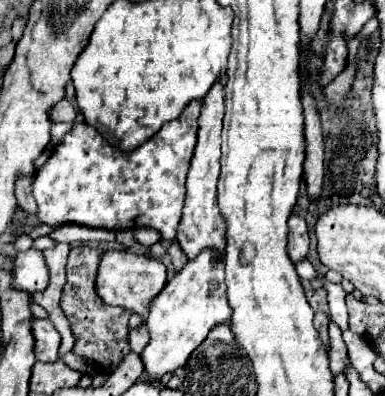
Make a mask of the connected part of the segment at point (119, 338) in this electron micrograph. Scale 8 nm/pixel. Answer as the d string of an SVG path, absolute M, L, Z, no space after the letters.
M91 246L71 248L69 262L67 262L67 282L63 286L63 296L61 296L61 308L69 316L71 330L75 336L73 354L77 354L85 360L93 360L97 366L111 372L121 362L121 358L129 352L127 332L129 332L131 312L127 308L107 306L95 294L93 280L95 280L95 272L97 272L99 252L101 252L99 248L91 248Z

